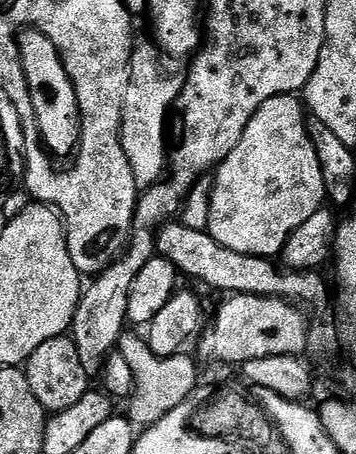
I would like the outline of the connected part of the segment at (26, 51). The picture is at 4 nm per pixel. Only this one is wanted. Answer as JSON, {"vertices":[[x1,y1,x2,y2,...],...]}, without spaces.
{"vertices":[[26,29,18,36,18,52,32,97,41,142,51,156,73,156,77,152,78,141,82,138,82,118,76,101,76,89,64,69,56,45,44,33]]}

